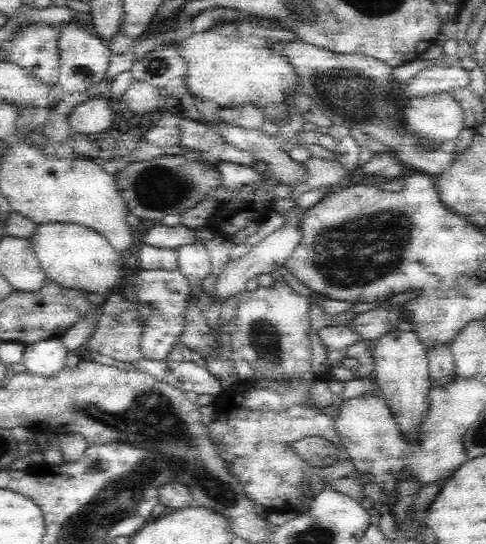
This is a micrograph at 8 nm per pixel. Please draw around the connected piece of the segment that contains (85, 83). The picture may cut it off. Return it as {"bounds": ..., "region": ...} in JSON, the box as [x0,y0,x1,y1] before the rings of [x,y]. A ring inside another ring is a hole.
{"bounds":[56,19,111,98],"region":[[[72,19],[58,27],[57,44],[59,44],[59,75],[56,91],[59,95],[63,93],[75,93],[86,91],[88,98],[99,98],[95,86],[101,81],[105,81],[104,75],[109,67],[111,51],[97,36],[93,36],[85,26],[79,23],[74,23]]]}

